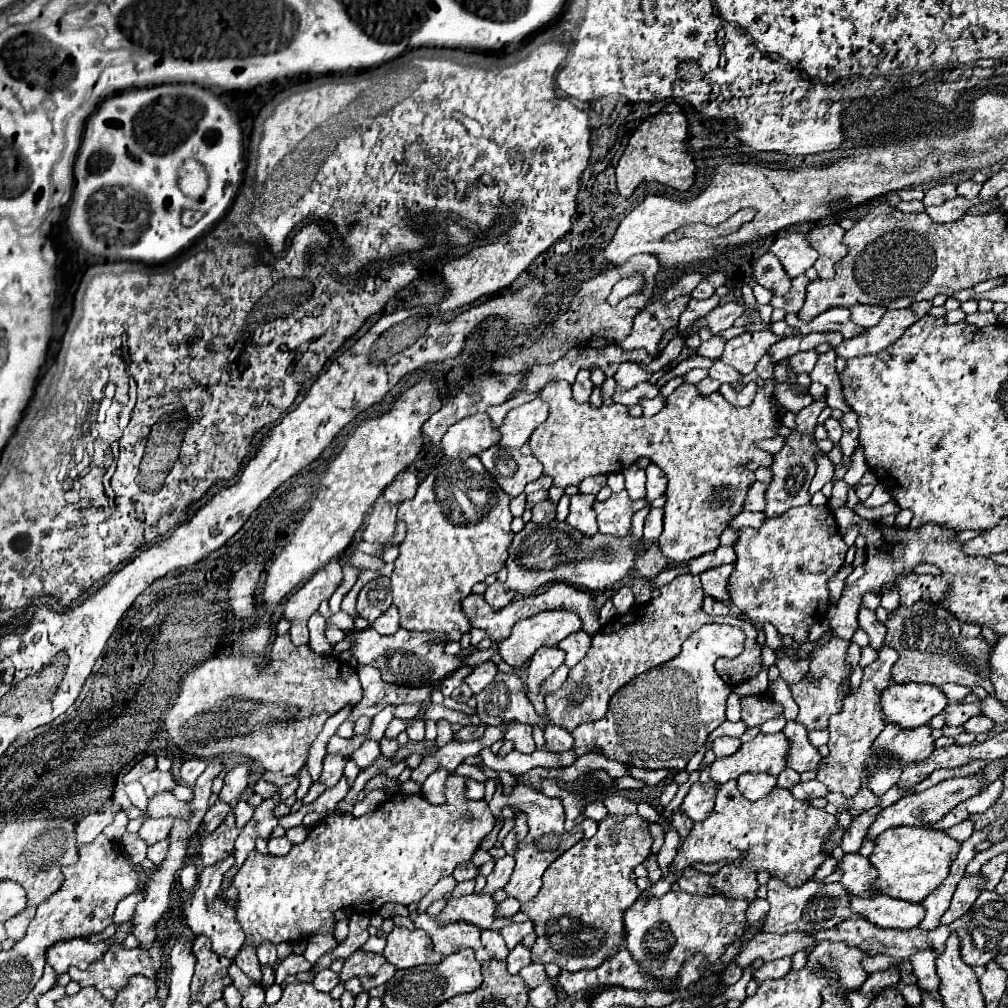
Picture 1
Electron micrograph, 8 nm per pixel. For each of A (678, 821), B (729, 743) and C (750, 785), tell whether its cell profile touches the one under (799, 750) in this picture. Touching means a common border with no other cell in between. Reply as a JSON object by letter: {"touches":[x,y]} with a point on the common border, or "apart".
{"A":"apart","B":"apart","C":"apart"}

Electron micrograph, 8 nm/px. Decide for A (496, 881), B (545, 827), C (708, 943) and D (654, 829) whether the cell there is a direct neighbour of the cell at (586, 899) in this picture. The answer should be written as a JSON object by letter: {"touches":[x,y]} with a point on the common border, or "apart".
{"A":"apart","B":{"touches":[546,869]},"C":{"touches":[622,918]},"D":{"touches":[650,835]}}

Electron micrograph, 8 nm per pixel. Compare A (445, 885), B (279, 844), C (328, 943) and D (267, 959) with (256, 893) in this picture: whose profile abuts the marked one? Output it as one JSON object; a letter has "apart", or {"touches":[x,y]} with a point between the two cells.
{"A":{"touches":[432,886]},"B":{"touches":[280,855]},"C":{"touches":[319,934]},"D":{"touches":[266,941]}}

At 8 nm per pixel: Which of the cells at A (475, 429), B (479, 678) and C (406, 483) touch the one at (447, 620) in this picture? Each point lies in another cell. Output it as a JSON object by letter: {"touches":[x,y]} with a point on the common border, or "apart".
{"A":{"touches":[460,458]},"B":"apart","C":{"touches":[414,494]}}

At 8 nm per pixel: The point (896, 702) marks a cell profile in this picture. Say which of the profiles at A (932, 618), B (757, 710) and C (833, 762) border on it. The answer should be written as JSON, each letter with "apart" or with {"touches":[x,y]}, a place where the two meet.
{"A":{"touches":[915,682]},"B":"apart","C":{"touches":[879,703]}}

